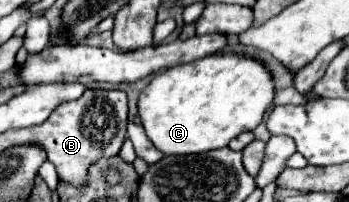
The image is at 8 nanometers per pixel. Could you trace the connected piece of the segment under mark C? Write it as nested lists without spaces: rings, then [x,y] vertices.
[[[211,54],[159,72],[141,92],[137,108],[153,146],[167,156],[185,156],[223,148],[237,134],[255,130],[273,96],[273,78],[261,62],[237,54]]]

